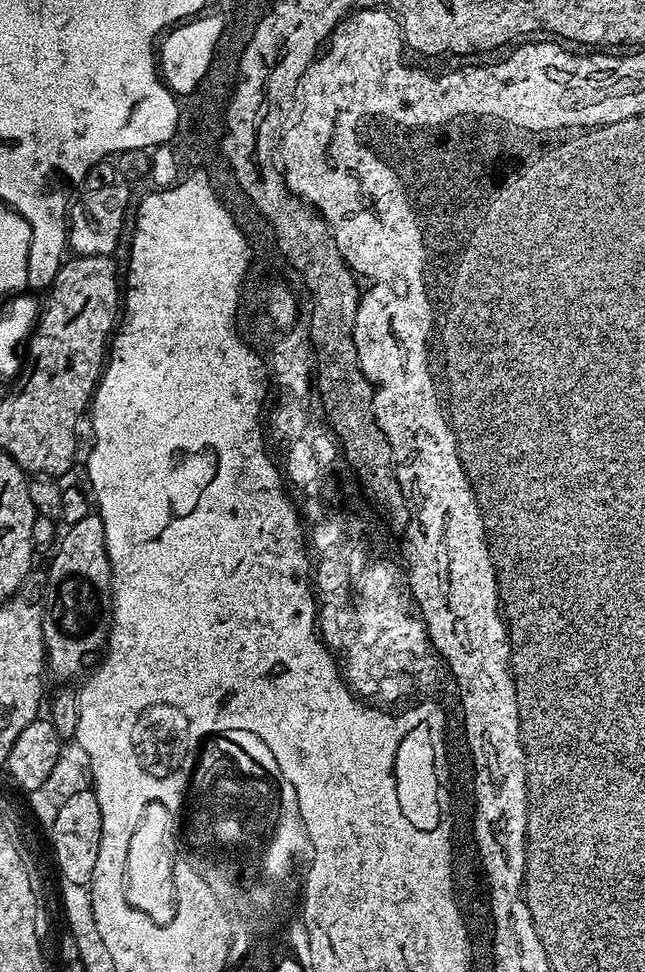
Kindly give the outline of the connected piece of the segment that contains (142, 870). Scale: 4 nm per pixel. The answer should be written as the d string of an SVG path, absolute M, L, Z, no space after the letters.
M148 803L143 810L143 818L137 823L129 833L129 836L126 840L126 851L125 851L125 896L128 900L128 904L134 906L140 912L146 914L152 921L157 924L157 927L164 927L169 924L170 921L173 920L173 916L176 913L175 906L175 869L176 869L176 861L178 858L178 844L177 841L174 842L174 838L172 836L172 816L174 820L174 814L168 811L169 805L167 803Z

